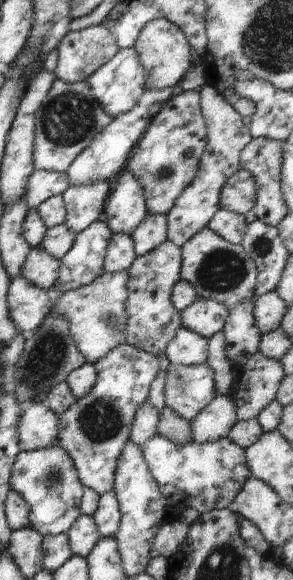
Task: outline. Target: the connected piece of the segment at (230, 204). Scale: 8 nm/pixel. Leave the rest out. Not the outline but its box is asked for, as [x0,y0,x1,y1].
[220,168,256,215]

